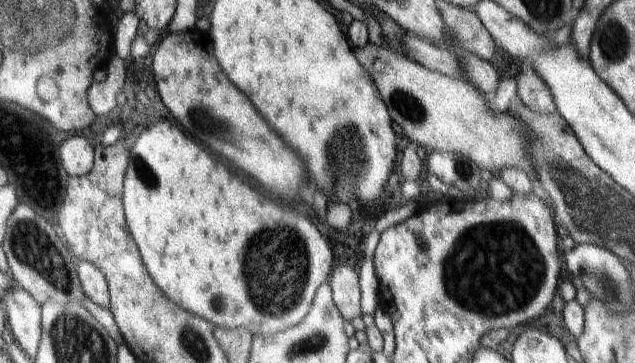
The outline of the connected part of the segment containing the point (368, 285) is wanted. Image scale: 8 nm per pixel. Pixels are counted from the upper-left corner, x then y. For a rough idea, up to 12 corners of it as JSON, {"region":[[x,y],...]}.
{"region":[[381,233],[366,239],[364,263],[358,270],[362,313],[378,316],[378,279],[374,253]]}

